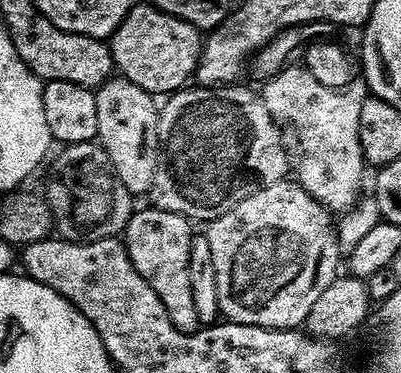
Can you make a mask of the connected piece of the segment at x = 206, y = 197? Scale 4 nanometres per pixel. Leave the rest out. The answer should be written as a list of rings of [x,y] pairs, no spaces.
[[[243,82],[218,86],[187,86],[180,91],[170,93],[164,100],[167,101],[162,101],[159,109],[159,161],[157,162],[157,174],[153,174],[153,182],[149,193],[150,203],[154,207],[176,212],[186,216],[192,222],[198,222],[198,220],[210,222],[216,220],[221,214],[225,214],[233,206],[237,206],[237,202],[241,202],[246,196],[256,192],[258,188],[263,188],[266,184],[276,184],[276,182],[288,175],[289,152],[285,147],[284,133],[281,131],[280,125],[276,124],[269,114],[262,95],[256,89],[254,92],[253,89],[246,88]]]

